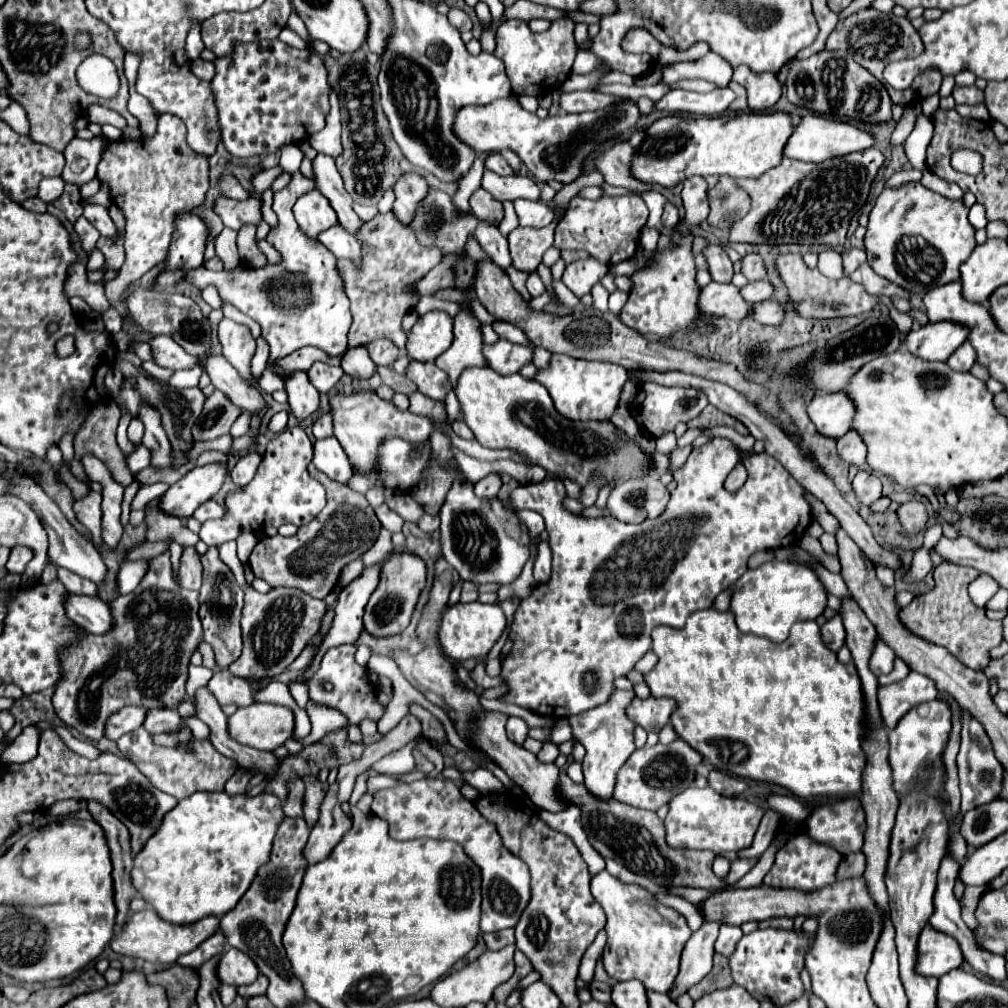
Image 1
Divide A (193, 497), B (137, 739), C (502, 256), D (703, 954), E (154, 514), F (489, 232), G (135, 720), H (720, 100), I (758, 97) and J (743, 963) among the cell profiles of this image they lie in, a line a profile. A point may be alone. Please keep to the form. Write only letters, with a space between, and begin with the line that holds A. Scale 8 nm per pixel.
A
B
C F
D
E
G
H
I
J

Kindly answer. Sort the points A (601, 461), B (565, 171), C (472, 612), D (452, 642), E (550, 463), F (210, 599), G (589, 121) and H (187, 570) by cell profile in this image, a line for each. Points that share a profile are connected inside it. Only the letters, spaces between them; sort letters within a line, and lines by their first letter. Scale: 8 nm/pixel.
A E
B G
C D
F
H

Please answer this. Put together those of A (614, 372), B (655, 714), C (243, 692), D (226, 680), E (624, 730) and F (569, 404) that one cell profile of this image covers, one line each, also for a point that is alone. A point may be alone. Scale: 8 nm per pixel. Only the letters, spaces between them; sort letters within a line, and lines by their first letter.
A F
B
C D
E

